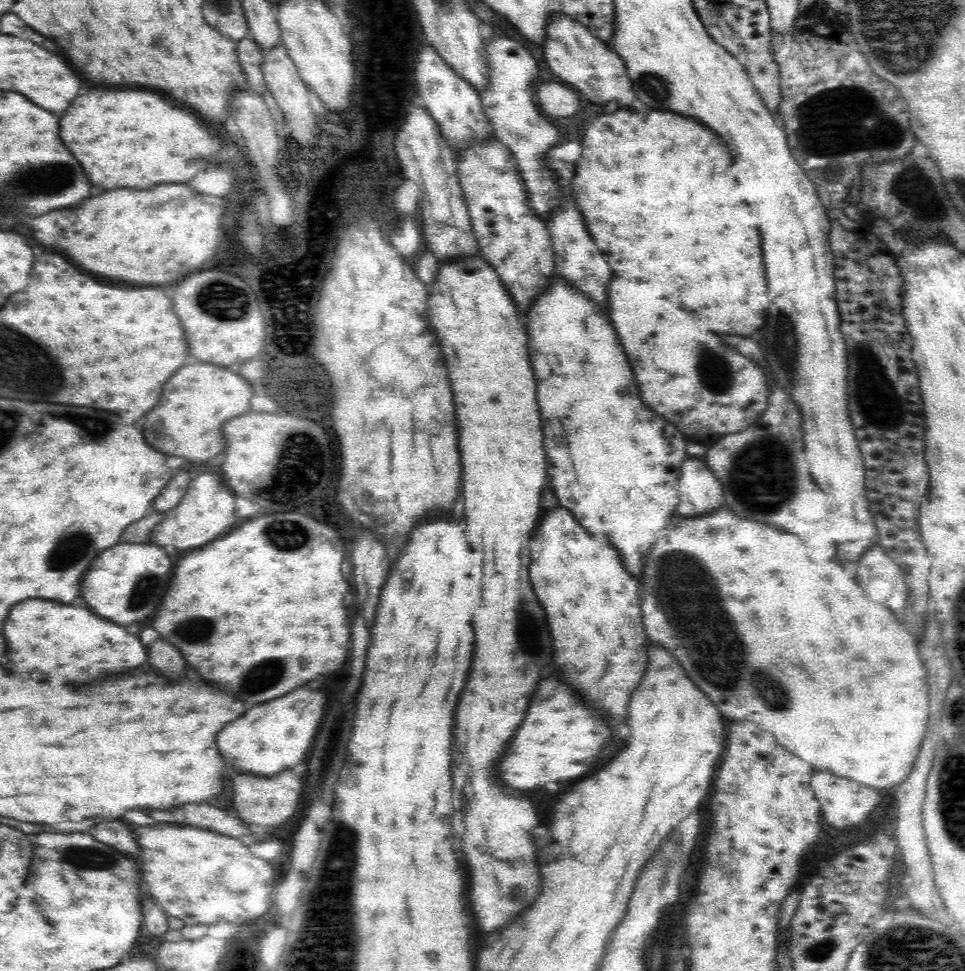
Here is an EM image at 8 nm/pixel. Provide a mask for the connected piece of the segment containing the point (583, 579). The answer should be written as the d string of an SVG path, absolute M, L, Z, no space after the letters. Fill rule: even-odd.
M562 505L546 512L539 529L535 529L529 542L529 554L532 556L529 578L550 622L554 638L554 660L564 678L572 682L574 690L578 690L588 704L596 706L600 712L606 712L616 730L618 724L624 724L630 694L644 678L649 660L646 654L648 640L638 598L638 580L626 570L618 550L610 542L594 540L586 527L582 527L576 517Z

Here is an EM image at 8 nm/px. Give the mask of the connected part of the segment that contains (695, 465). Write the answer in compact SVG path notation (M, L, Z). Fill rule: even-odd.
M687 457L682 461L678 479L680 515L691 517L709 513L725 504L720 479L708 467L704 457Z

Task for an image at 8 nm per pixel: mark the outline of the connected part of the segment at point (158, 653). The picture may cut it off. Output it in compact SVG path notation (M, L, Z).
M156 638L150 646L148 646L148 662L152 666L158 666L156 670L160 670L164 676L168 678L180 678L186 674L186 660L180 654L180 650L174 648L174 644Z

